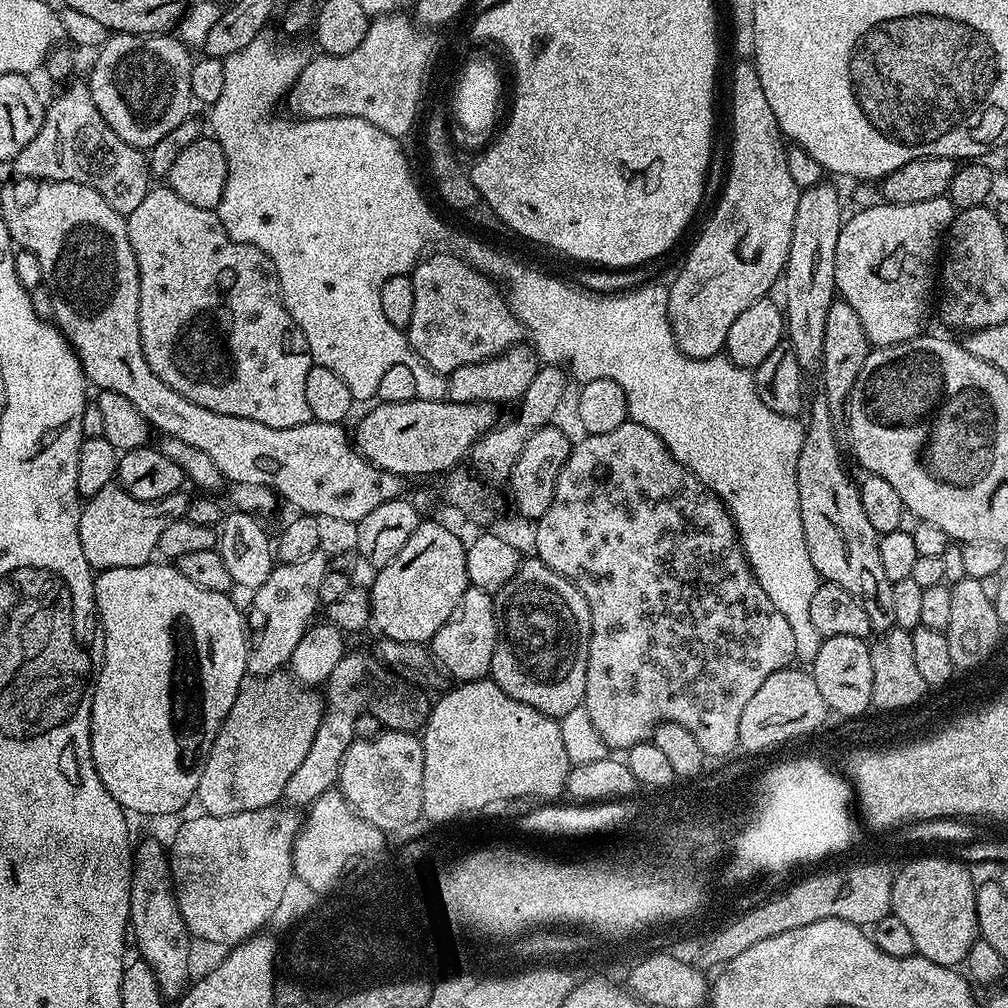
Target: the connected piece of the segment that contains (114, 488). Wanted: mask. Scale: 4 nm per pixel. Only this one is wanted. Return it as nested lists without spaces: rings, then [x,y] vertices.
[[[113,482],[102,486],[98,494],[87,497],[86,503],[80,510],[80,525],[78,534],[82,542],[82,554],[86,554],[86,562],[94,570],[103,570],[105,568],[133,568],[149,563],[153,559],[156,547],[158,546],[158,534],[170,526],[170,522],[187,517],[189,493],[181,490],[170,494],[161,500],[139,500],[126,490],[121,488],[119,483]]]

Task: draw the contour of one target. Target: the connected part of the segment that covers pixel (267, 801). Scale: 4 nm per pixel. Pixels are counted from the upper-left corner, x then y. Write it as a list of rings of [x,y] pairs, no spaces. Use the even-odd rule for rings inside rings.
[[[287,671],[271,672],[263,678],[245,683],[236,696],[230,714],[222,722],[210,754],[204,763],[204,772],[196,787],[196,796],[205,813],[209,816],[233,816],[259,808],[271,808],[283,797],[290,774],[306,759],[310,742],[318,734],[318,726],[324,717],[325,697],[315,687],[305,686]]]

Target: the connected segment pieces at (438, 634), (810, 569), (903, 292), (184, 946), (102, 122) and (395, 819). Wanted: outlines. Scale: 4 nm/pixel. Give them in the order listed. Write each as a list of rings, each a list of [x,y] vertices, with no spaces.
[[[469,586],[464,591],[460,604],[456,607],[456,613],[451,620],[445,622],[432,636],[430,641],[430,651],[433,660],[445,673],[453,676],[453,681],[467,682],[470,680],[483,680],[491,673],[492,659],[494,658],[494,646],[496,645],[496,605],[493,593],[486,590],[478,590]]]
[[[261,34],[254,38],[250,42],[250,46],[238,50],[238,54],[225,56],[223,62],[226,70],[226,83],[224,83],[222,95],[219,96],[218,102],[214,102],[210,106],[210,112],[212,112],[212,129],[210,132],[222,146],[228,167],[226,186],[222,190],[220,201],[214,210],[216,217],[222,222],[226,234],[230,234],[230,238],[234,242],[253,244],[255,248],[262,250],[271,258],[274,270],[278,274],[280,297],[284,299],[284,305],[290,314],[290,318],[294,318],[298,330],[302,330],[302,334],[306,338],[306,346],[312,356],[313,365],[321,364],[326,366],[326,370],[334,370],[334,374],[338,374],[338,378],[342,378],[342,382],[346,382],[353,401],[356,402],[368,399],[371,401],[378,390],[378,378],[382,378],[382,374],[386,374],[386,370],[390,370],[390,366],[398,366],[399,364],[410,366],[410,370],[414,370],[414,383],[418,385],[416,394],[419,399],[426,402],[447,400],[448,386],[447,383],[442,382],[441,373],[435,372],[408,345],[407,335],[401,329],[390,326],[390,322],[384,320],[382,294],[380,293],[382,286],[390,278],[409,275],[421,257],[425,255],[426,250],[436,245],[443,246],[459,260],[465,260],[470,266],[474,266],[478,271],[486,276],[491,276],[493,281],[498,282],[508,301],[508,308],[524,327],[527,339],[532,339],[530,341],[531,347],[545,365],[566,366],[571,379],[576,382],[606,378],[618,382],[618,386],[622,386],[622,394],[626,394],[628,419],[636,424],[646,426],[646,430],[654,430],[654,434],[658,434],[658,438],[662,438],[669,454],[682,466],[689,468],[719,500],[724,501],[724,505],[728,507],[728,513],[732,515],[736,534],[740,537],[740,549],[744,552],[748,565],[752,567],[752,573],[756,575],[758,586],[762,586],[762,590],[766,590],[766,598],[770,598],[770,602],[774,602],[774,606],[782,614],[782,618],[786,618],[786,622],[790,622],[790,630],[806,632],[808,644],[820,644],[822,638],[818,634],[818,630],[814,630],[814,621],[810,619],[810,602],[814,598],[814,590],[818,590],[822,581],[817,576],[814,570],[814,562],[810,562],[810,554],[806,550],[806,538],[802,530],[802,514],[800,513],[800,495],[798,494],[798,454],[802,450],[805,425],[797,417],[774,414],[774,410],[770,410],[770,406],[766,406],[766,402],[762,402],[762,398],[758,398],[753,373],[729,360],[727,355],[721,354],[711,356],[708,360],[699,360],[682,354],[682,350],[678,350],[672,327],[668,321],[668,289],[663,283],[661,285],[648,284],[645,288],[636,288],[633,292],[624,292],[621,296],[595,296],[594,293],[583,292],[582,289],[575,288],[574,285],[567,284],[566,281],[559,280],[556,276],[547,276],[546,273],[539,272],[536,268],[527,268],[526,265],[519,264],[518,261],[511,260],[510,257],[503,256],[500,252],[488,252],[487,246],[482,241],[475,240],[472,236],[465,236],[462,232],[451,232],[432,213],[431,207],[433,205],[429,203],[424,194],[418,192],[418,183],[413,176],[413,170],[409,167],[408,157],[405,156],[403,148],[398,146],[397,137],[378,130],[378,126],[374,126],[362,118],[339,116],[338,118],[314,118],[313,120],[301,120],[299,118],[283,120],[280,116],[272,116],[276,103],[279,100],[281,103],[287,97],[289,88],[298,78],[298,74],[302,74],[302,70],[307,66],[309,59],[309,53],[304,53],[300,48],[291,48],[288,44],[279,44],[274,37],[267,36],[267,34]]]
[[[942,195],[926,198],[926,202],[909,204],[882,202],[878,206],[853,211],[853,216],[841,223],[838,250],[834,254],[836,290],[839,299],[854,306],[858,318],[862,318],[862,330],[866,330],[869,345],[901,344],[925,331],[928,311],[934,308],[932,291],[938,288],[938,261],[942,256],[942,241],[957,211],[947,195]]]
[[[156,840],[137,843],[132,853],[128,923],[131,939],[134,938],[138,946],[137,953],[154,972],[165,999],[174,1000],[182,996],[190,982],[188,956],[192,936],[176,905],[169,849],[165,845],[163,848]]]
[[[84,82],[70,85],[53,104],[49,103],[45,107],[44,121],[38,134],[30,138],[30,146],[26,146],[22,154],[12,159],[10,168],[16,171],[13,173],[17,177],[25,180],[57,180],[90,186],[98,190],[98,194],[102,194],[102,198],[106,198],[106,202],[110,202],[110,206],[114,206],[114,210],[118,210],[118,214],[125,218],[139,206],[150,190],[148,156],[141,149],[122,142],[122,138],[118,138],[118,134],[110,130],[106,118],[102,118],[98,106],[94,106],[94,98]]]
[[[381,731],[373,740],[353,740],[342,758],[338,790],[366,822],[385,834],[421,819],[424,741],[411,732]]]

